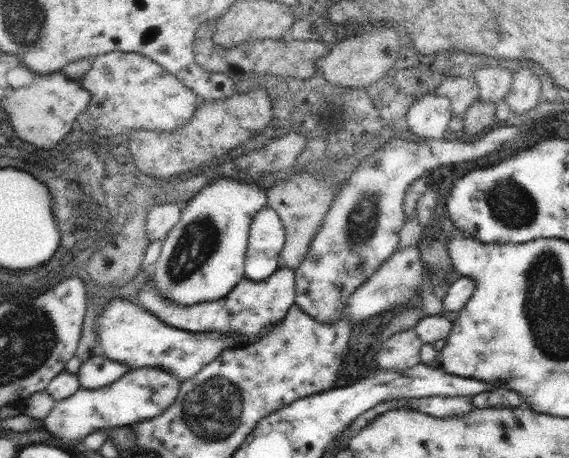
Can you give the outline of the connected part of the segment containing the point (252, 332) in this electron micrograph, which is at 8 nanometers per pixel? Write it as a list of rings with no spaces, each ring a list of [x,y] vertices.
[[[281,265],[271,277],[265,281],[251,281],[251,279],[241,279],[227,295],[225,299],[217,299],[213,303],[203,303],[203,305],[191,305],[191,307],[179,307],[179,305],[169,305],[163,303],[155,289],[153,281],[149,277],[149,283],[145,283],[139,291],[139,301],[137,305],[143,307],[145,311],[155,313],[159,321],[173,329],[183,329],[187,333],[217,333],[225,339],[233,339],[229,349],[233,347],[247,347],[259,339],[259,333],[263,329],[271,331],[289,311],[289,307],[295,303],[295,271]]]

